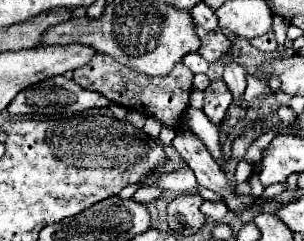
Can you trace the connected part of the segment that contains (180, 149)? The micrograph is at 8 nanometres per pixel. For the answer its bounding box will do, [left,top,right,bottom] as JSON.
[172,132,254,210]

